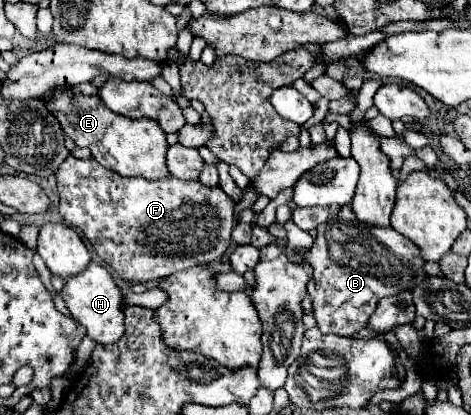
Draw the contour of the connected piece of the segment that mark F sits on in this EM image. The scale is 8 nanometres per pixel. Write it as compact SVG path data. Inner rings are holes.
M73 155L63 161L55 177L61 197L59 213L63 221L79 229L95 249L97 257L123 279L147 283L193 265L209 265L223 257L231 243L235 201L225 195L219 185L207 187L201 181L181 181L173 175L153 181L145 177L123 177L105 169L93 159L75 159Z

